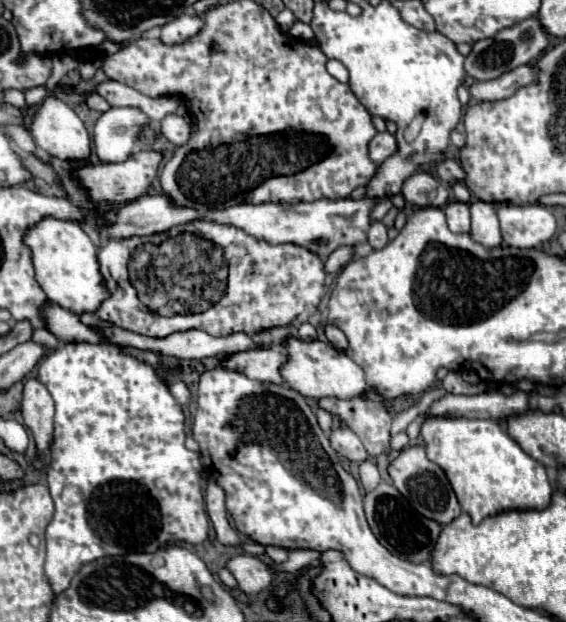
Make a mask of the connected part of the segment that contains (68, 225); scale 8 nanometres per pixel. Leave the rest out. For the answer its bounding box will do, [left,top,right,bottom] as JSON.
[24,217,110,315]

